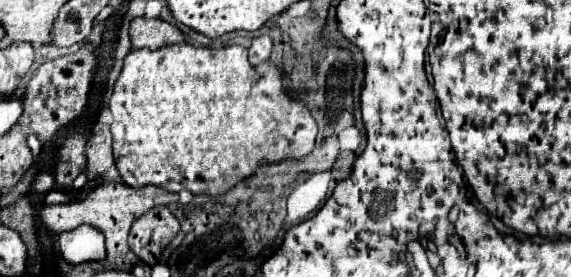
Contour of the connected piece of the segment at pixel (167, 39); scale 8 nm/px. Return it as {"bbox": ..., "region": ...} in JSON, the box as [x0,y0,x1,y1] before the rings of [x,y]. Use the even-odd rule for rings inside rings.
{"bbox":[130,17,184,49],"region":[[[138,17],[130,23],[130,41],[134,49],[158,49],[174,43],[184,43],[184,33],[176,25],[162,19]]]}

